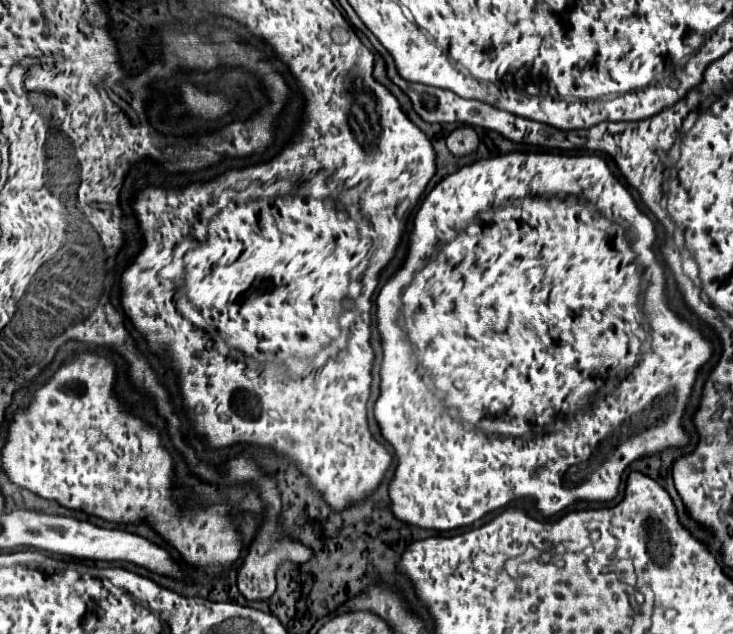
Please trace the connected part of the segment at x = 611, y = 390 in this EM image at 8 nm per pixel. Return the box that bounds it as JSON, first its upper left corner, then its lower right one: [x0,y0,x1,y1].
[375,152,713,532]

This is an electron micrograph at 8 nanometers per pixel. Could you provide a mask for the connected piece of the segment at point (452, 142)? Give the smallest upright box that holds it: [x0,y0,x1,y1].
[447,126,479,156]

